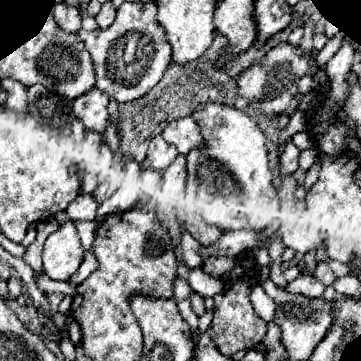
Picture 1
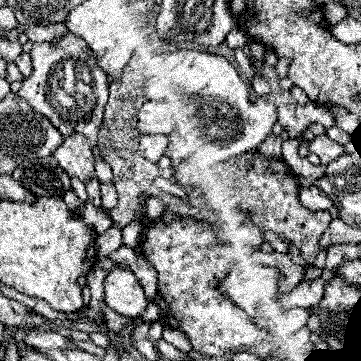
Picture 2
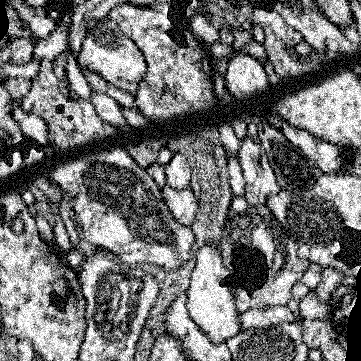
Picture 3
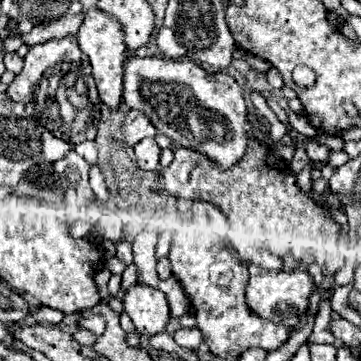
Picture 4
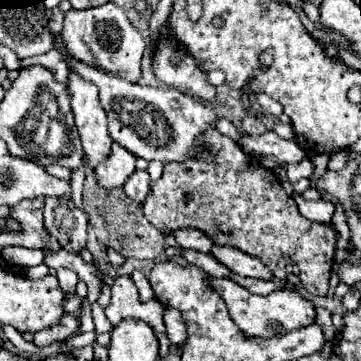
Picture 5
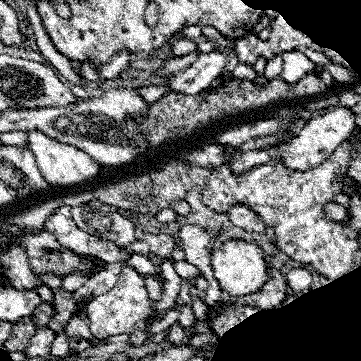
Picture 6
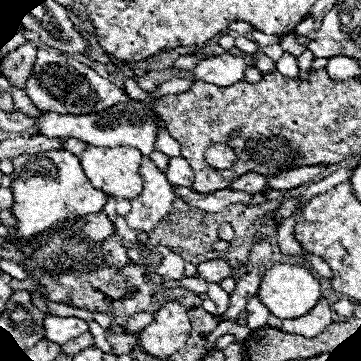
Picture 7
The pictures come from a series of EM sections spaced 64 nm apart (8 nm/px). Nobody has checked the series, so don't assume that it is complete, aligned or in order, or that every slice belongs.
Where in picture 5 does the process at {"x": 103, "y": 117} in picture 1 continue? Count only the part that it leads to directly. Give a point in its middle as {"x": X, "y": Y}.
{"x": 64, "y": 220}

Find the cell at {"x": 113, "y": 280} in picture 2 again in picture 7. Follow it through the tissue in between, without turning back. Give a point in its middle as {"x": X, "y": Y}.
{"x": 288, "y": 291}

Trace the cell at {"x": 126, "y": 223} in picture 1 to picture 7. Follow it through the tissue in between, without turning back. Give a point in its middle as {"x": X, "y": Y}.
{"x": 344, "y": 232}

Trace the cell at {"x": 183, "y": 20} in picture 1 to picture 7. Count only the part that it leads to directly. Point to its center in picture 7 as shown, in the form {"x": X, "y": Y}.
{"x": 115, "y": 171}

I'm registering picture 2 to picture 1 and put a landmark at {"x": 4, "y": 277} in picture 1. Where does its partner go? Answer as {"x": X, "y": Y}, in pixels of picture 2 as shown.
{"x": 90, "y": 343}

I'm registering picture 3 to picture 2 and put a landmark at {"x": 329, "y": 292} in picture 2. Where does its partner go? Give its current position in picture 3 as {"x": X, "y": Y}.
{"x": 34, "y": 23}

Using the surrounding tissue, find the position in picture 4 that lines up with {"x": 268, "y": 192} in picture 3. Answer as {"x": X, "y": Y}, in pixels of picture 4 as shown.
{"x": 62, "y": 155}

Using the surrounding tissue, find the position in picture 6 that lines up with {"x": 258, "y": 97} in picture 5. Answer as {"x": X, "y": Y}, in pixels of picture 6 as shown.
{"x": 172, "y": 36}

